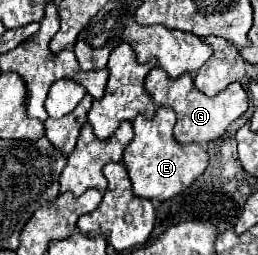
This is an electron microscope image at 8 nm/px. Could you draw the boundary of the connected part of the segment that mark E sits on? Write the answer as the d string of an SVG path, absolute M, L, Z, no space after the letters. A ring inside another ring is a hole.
M159 106L153 118L137 116L133 120L135 128L135 138L129 142L129 146L123 152L123 164L129 170L131 182L133 182L133 192L141 198L157 198L157 200L169 200L189 188L195 178L199 178L207 164L207 152L201 144L179 144L173 136L173 126L175 126L175 112L169 106Z

